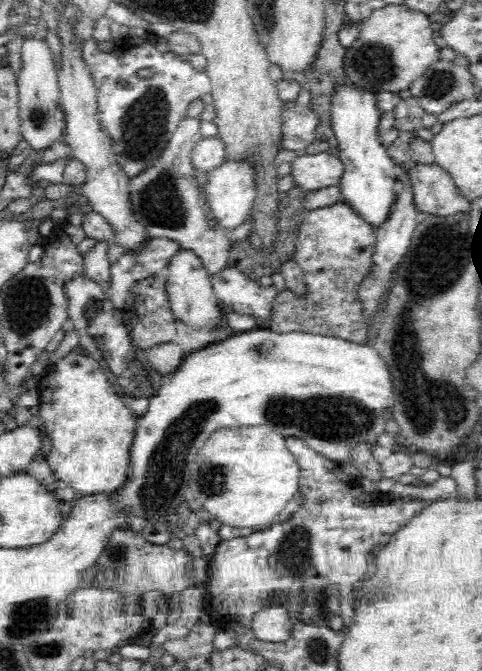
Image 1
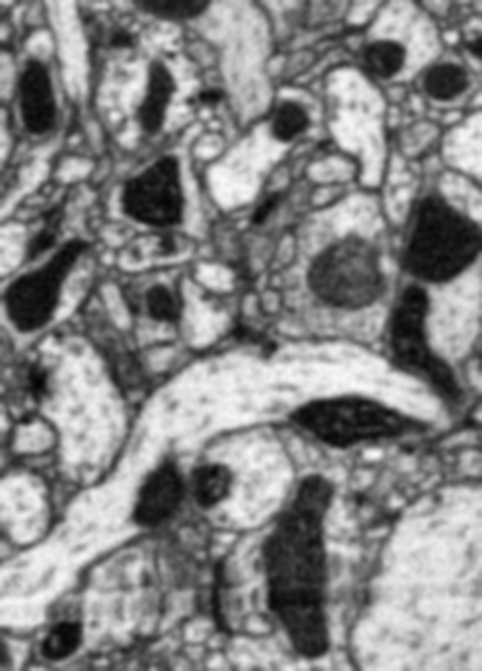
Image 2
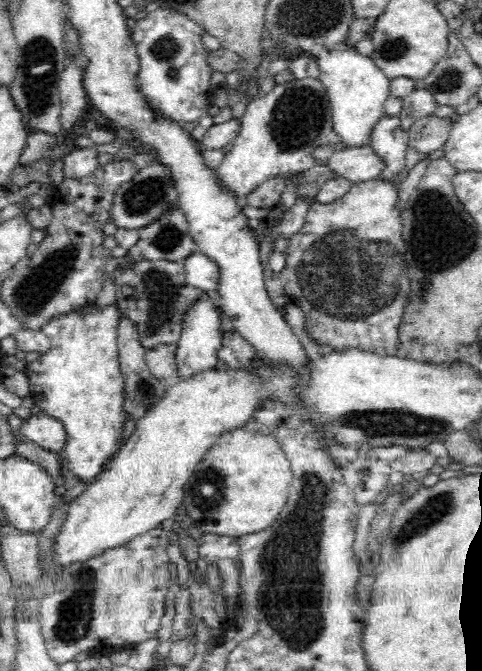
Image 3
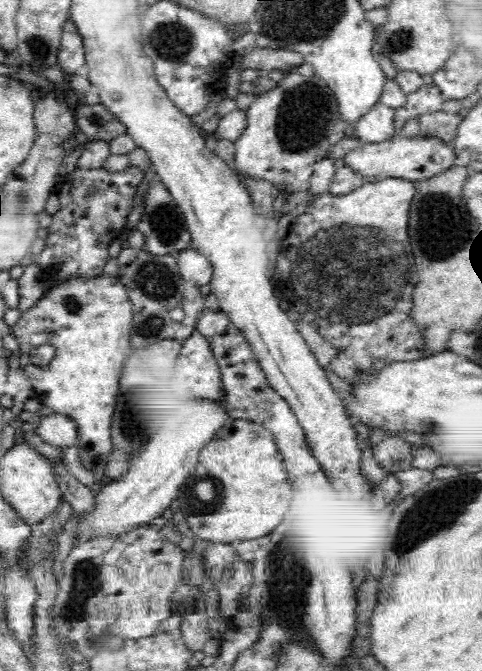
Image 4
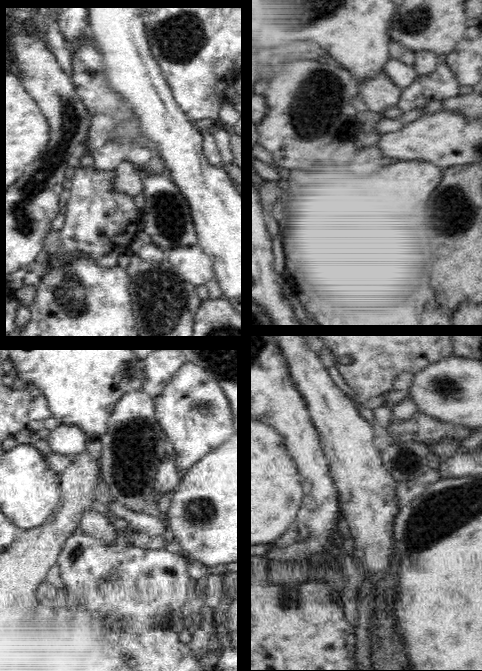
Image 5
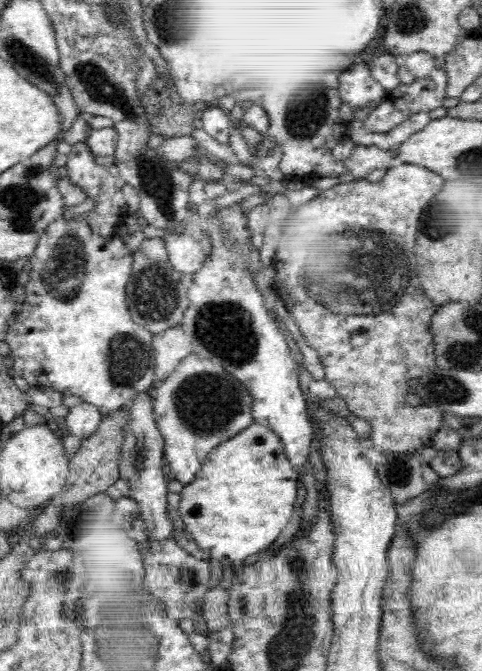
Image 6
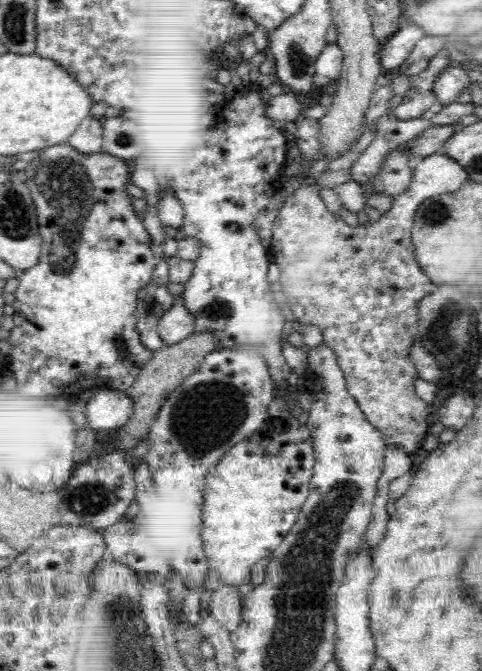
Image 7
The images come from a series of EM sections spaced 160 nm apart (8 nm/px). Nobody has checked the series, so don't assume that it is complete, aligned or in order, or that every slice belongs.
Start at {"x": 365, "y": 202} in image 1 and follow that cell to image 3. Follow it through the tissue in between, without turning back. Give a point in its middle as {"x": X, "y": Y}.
{"x": 316, "y": 14}

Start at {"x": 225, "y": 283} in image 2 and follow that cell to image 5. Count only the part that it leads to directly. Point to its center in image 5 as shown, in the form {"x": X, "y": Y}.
{"x": 191, "y": 263}

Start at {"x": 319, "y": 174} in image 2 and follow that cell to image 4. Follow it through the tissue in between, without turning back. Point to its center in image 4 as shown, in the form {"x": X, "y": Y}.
{"x": 414, "y": 159}

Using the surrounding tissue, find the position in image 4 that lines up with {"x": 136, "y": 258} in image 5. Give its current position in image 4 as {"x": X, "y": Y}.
{"x": 131, "y": 251}

